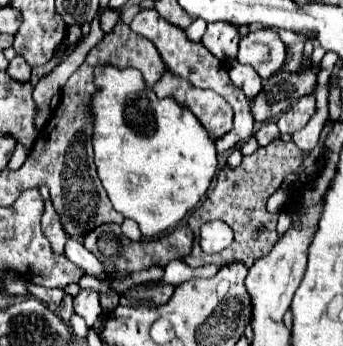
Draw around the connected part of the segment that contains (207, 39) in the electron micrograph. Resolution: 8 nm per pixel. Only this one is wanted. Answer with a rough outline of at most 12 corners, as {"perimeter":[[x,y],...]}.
{"perimeter":[[223,21],[201,43],[223,63],[237,57],[239,31]]}

